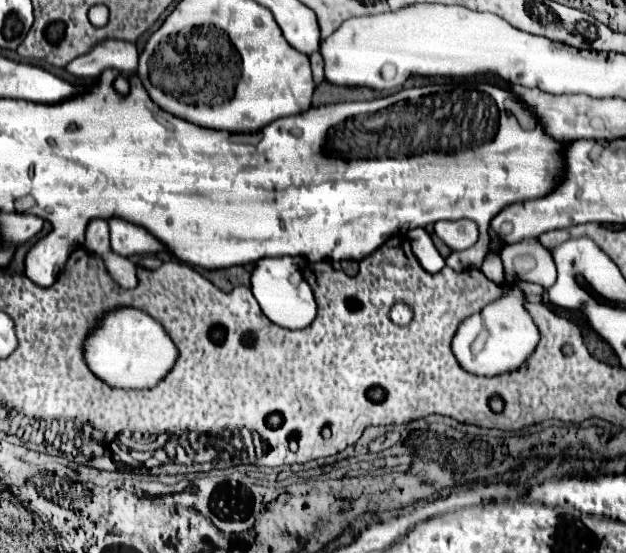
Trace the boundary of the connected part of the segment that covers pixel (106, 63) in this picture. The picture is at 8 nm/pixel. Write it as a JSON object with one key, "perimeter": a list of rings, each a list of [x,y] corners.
{"perimeter":[[[103,41],[89,55],[73,59],[65,71],[75,77],[97,77],[105,69],[117,69],[123,77],[137,73],[137,47],[125,41]]]}

